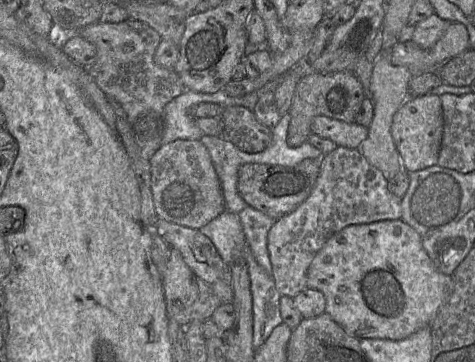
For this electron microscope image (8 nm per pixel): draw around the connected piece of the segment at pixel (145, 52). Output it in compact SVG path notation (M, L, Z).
M130 18L119 23L99 21L85 26L77 33L96 47L96 60L87 69L88 73L106 97L117 102L123 108L142 156L150 159L161 146L164 132L163 111L166 104L186 90L174 70L161 67L154 61L155 51L162 39L161 36L146 23Z

